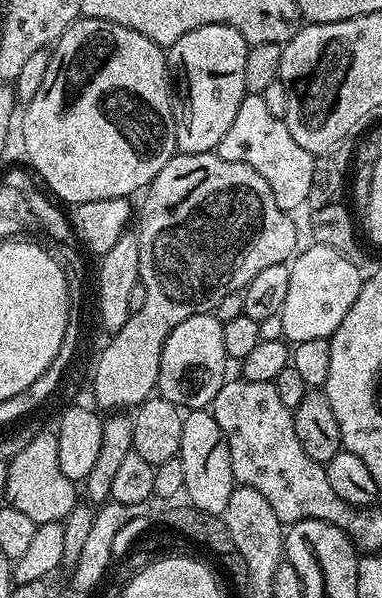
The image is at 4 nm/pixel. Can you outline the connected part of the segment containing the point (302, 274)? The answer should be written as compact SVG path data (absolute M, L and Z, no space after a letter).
M311 243L309 247L303 247L289 261L288 295L280 315L282 335L291 345L308 342L311 338L329 338L336 326L344 322L344 314L352 310L352 302L356 302L364 279L359 265L344 254L323 244Z

